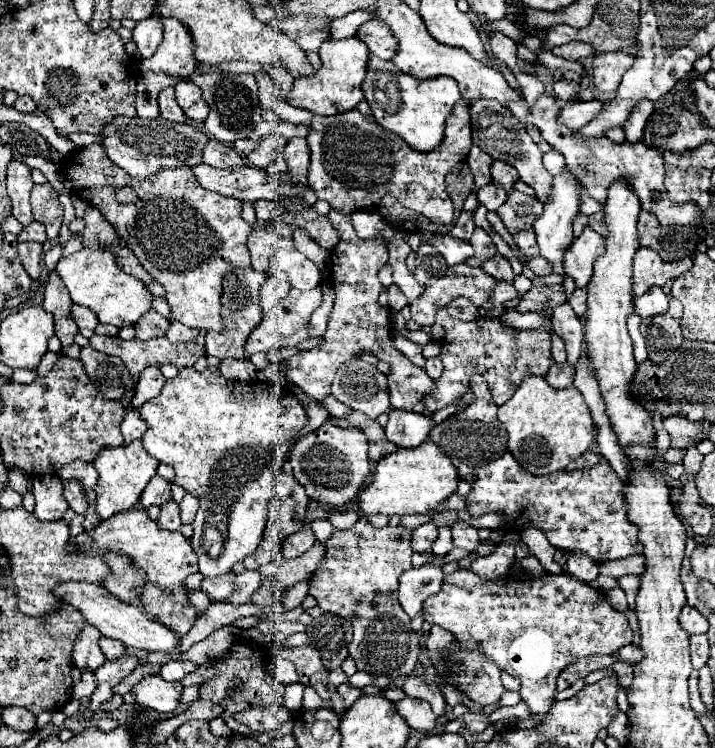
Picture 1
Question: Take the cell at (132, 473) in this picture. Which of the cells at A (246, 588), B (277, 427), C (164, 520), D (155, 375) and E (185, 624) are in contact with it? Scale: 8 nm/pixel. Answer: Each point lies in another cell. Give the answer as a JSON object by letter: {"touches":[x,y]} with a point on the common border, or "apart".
{"A":"apart","B":{"touches":[147,451]},"C":"apart","D":"apart","E":{"touches":[119,512]}}

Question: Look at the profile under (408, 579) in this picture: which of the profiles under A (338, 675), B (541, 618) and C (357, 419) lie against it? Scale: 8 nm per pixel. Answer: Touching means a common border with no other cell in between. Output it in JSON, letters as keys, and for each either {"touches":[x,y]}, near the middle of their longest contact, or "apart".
{"A":"apart","B":{"touches":[433,594]},"C":"apart"}

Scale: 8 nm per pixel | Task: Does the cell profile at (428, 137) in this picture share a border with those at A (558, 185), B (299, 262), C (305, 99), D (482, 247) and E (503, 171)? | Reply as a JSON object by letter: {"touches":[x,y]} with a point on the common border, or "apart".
{"A":"apart","B":"apart","C":{"touches":[365,76]},"D":"apart","E":"apart"}

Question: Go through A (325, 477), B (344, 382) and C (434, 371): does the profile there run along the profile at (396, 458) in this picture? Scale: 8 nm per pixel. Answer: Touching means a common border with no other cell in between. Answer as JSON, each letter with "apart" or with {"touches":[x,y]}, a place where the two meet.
{"A":{"touches":[362,488]},"B":"apart","C":"apart"}

